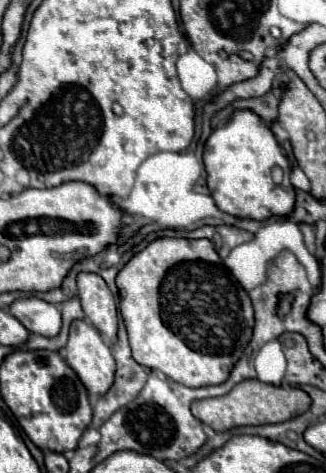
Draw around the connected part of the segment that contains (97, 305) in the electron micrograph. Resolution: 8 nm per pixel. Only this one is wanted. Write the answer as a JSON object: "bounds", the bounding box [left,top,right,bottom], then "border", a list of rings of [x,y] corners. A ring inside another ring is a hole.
{"bounds":[78,274,118,344],"border":[[[78,274],[78,296],[90,324],[116,344],[118,308],[106,282],[98,274]]]}

